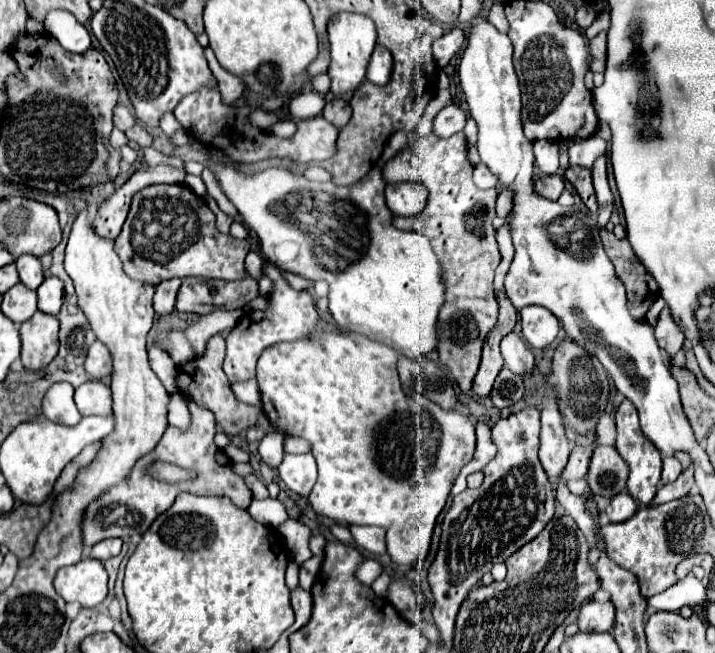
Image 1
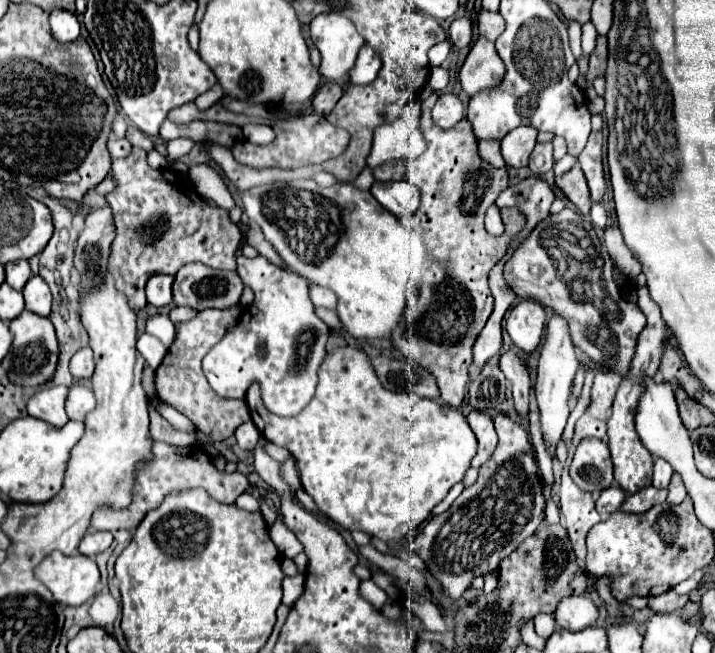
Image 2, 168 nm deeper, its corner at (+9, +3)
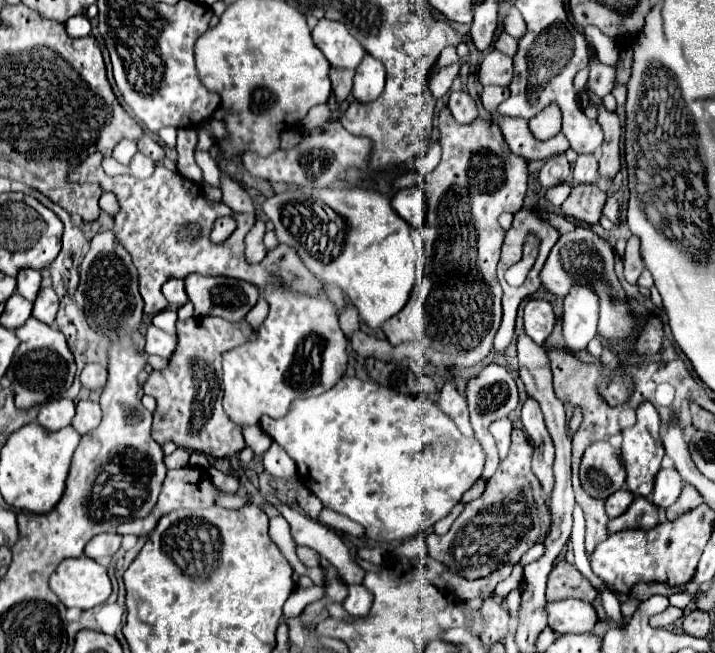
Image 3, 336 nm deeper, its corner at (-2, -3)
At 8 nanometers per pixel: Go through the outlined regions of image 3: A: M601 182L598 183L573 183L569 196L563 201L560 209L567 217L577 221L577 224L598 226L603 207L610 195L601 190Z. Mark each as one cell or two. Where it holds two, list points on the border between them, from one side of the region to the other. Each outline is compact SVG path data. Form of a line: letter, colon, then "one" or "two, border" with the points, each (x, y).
A: one

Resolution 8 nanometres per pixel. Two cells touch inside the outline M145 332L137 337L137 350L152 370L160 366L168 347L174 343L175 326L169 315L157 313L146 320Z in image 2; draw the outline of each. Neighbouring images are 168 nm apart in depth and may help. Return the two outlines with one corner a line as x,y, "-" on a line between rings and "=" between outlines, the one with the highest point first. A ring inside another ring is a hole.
157,313
148,317
145,328
146,333
159,338
164,346
170,347
174,343
175,326
170,321
169,315
=
144,332
144,334
137,337
137,350
145,358
145,363
156,371
156,368
160,366
164,357
166,357
168,347
164,346
159,338

